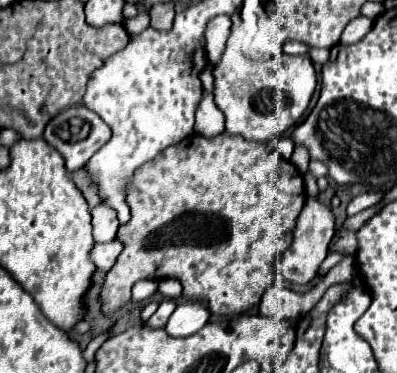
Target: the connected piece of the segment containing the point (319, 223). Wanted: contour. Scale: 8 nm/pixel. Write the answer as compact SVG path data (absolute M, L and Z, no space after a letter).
M307 199L307 205L303 207L303 211L297 219L297 227L293 231L293 241L277 263L281 277L285 281L299 283L299 285L311 283L319 265L321 265L321 261L327 257L327 249L329 249L329 243L331 243L333 235L335 235L335 217L333 217L331 209L325 207L323 203Z

